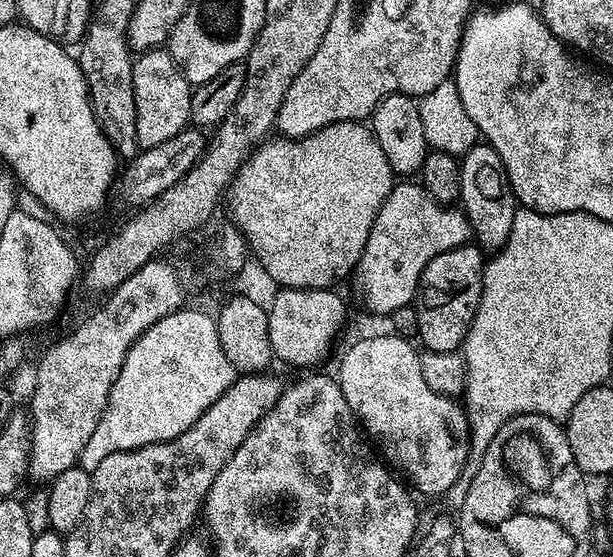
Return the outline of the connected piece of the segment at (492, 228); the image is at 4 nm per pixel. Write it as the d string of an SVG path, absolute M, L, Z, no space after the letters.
M477 144L462 155L460 165L462 167L460 206L470 221L473 241L483 251L497 252L508 240L508 232L512 232L512 220L516 209L516 199L510 182L502 171L500 156L496 156L496 152L489 144Z

